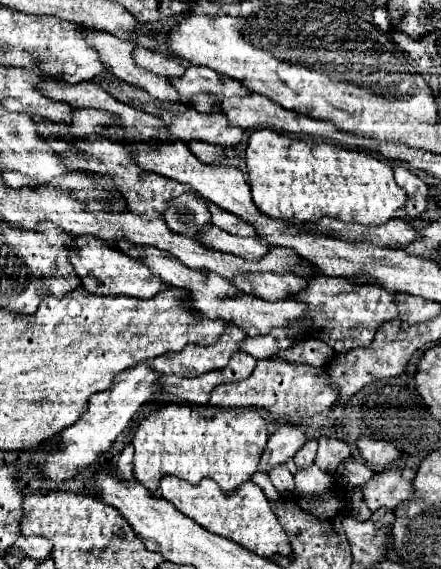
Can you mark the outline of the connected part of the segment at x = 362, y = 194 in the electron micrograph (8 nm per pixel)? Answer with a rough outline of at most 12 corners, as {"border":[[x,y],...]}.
{"border":[[250,134],[258,210],[384,224],[406,192],[368,152]]}

